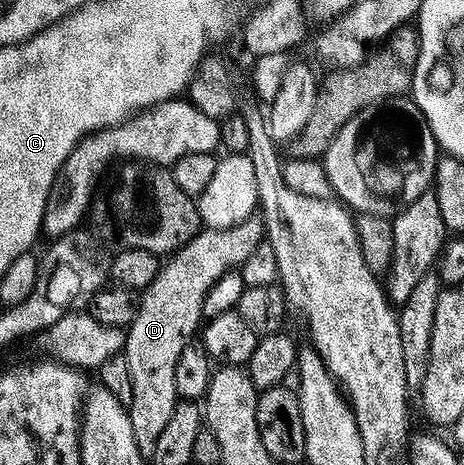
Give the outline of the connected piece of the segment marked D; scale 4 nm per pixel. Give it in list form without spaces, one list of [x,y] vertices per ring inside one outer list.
[[[253,215],[247,217],[241,225],[226,227],[225,229],[209,229],[207,227],[196,233],[186,243],[171,250],[161,260],[158,275],[146,283],[136,294],[136,307],[134,315],[130,315],[130,323],[122,330],[122,352],[126,359],[126,367],[130,367],[132,380],[132,399],[130,412],[132,414],[132,430],[137,446],[150,447],[174,399],[178,395],[174,387],[174,355],[178,352],[178,345],[186,339],[186,335],[197,328],[196,320],[201,320],[204,300],[216,283],[228,273],[239,270],[242,263],[258,247],[258,243],[266,240],[263,216]]]

